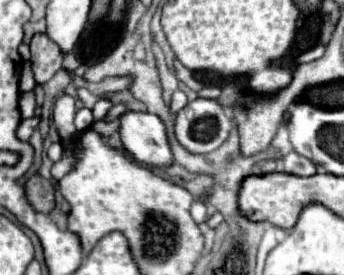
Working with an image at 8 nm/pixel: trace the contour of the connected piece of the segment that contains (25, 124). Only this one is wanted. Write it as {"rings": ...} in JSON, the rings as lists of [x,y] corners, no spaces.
{"rings":[[[30,118],[30,120],[22,120],[20,128],[18,128],[18,138],[20,140],[28,140],[32,130],[38,126],[38,118]]]}

